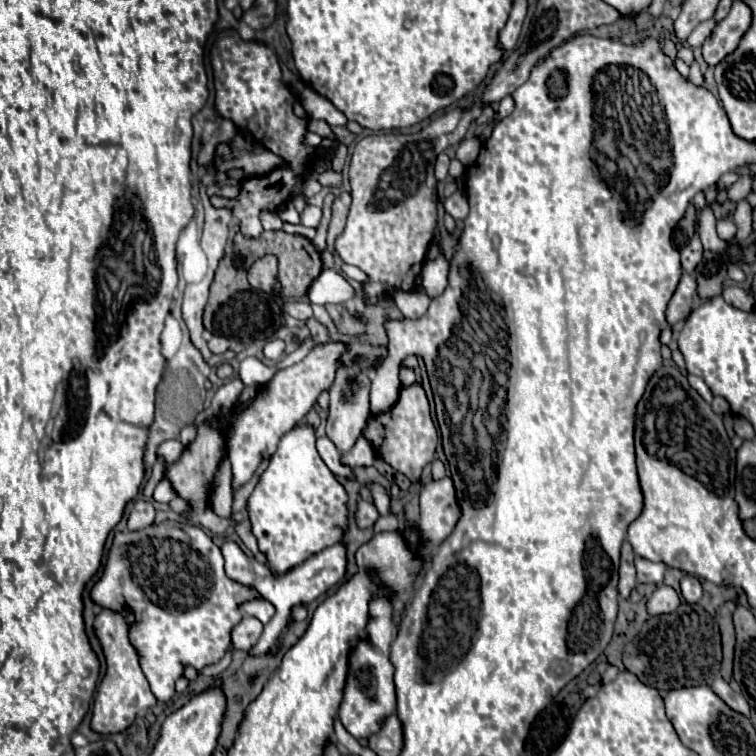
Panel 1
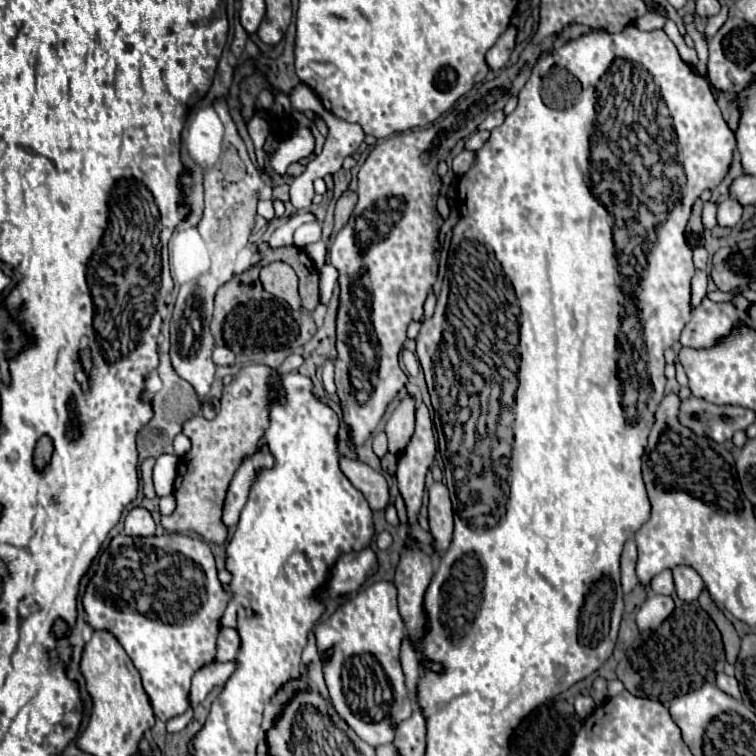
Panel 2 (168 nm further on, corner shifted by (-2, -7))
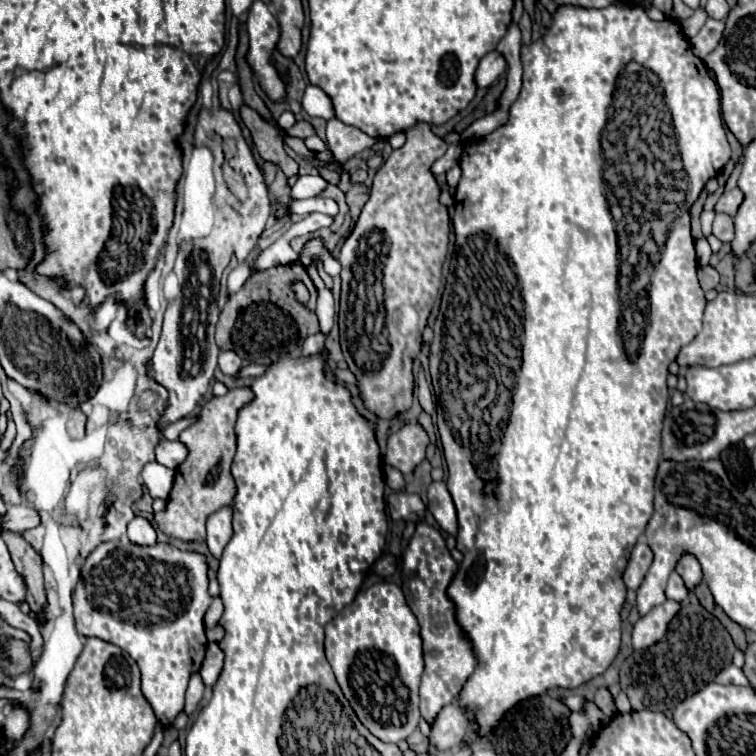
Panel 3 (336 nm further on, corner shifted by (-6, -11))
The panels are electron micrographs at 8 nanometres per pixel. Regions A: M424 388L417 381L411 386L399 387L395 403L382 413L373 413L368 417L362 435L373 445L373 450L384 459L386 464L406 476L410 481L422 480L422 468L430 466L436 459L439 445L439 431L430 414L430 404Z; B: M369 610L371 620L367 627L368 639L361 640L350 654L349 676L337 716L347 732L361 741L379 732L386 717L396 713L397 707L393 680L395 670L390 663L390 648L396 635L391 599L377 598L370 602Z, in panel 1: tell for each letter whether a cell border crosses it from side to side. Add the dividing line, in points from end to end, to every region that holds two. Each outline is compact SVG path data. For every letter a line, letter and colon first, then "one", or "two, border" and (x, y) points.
A: one
B: one

